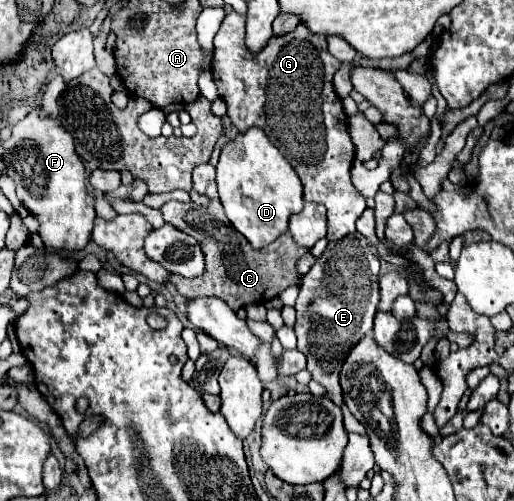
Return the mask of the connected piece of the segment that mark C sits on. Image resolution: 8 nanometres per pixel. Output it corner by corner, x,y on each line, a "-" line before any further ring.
204,163
198,165
192,173
194,179
194,189
200,195
206,195
210,199
208,207
196,205
192,201
188,203
178,203
178,201
168,201
162,207
164,221
178,227
180,231
192,235
198,239
204,257
206,257
206,271
202,277
196,279
184,279
178,275
170,275
172,285
178,289
180,295
186,299
190,297
220,297
230,305
232,311
238,311
240,307
248,303
266,303
274,297
278,297
286,287
296,285
300,287
300,275
296,273
296,261
308,253
308,249
298,249
294,245
294,239
290,233
284,233
278,237
274,243
270,243
264,249
252,249
250,243
232,227
232,223
224,217
224,209
220,205
218,193
216,193
216,181
214,181
214,165

